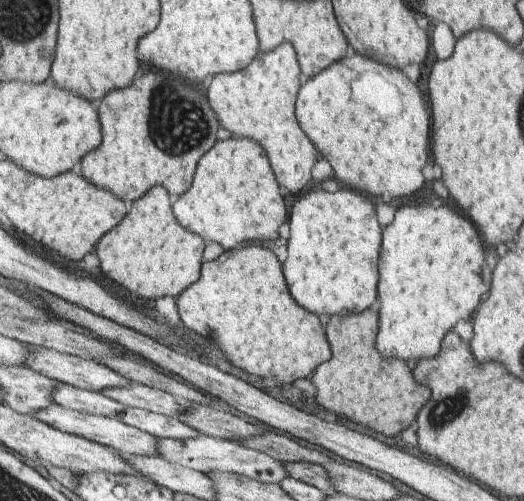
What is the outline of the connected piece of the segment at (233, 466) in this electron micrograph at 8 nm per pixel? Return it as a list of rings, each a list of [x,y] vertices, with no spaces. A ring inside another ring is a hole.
[[[198,434],[198,437],[176,439],[176,438],[156,438],[158,441],[158,455],[166,461],[178,464],[193,470],[209,474],[210,472],[232,472],[245,475],[255,480],[277,484],[287,476],[283,462],[275,460],[268,454],[254,451],[244,447],[232,440],[213,438],[206,434]]]

